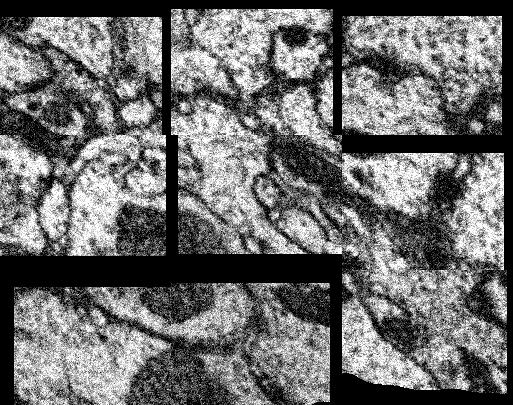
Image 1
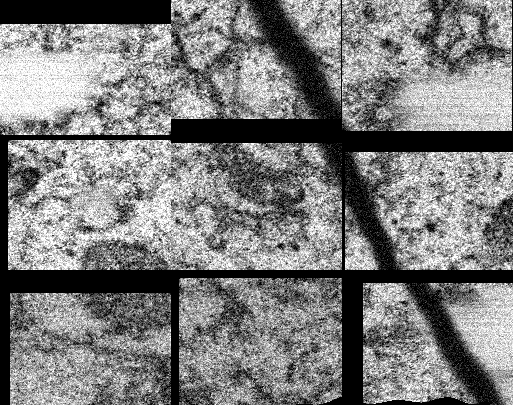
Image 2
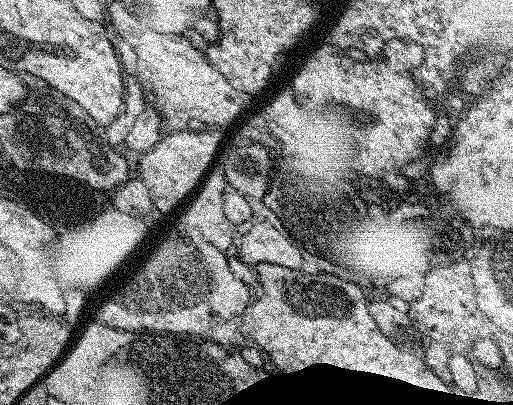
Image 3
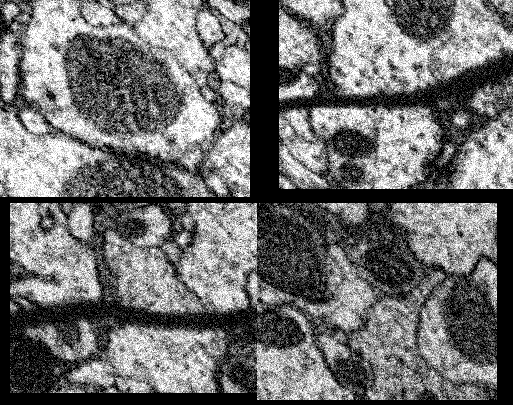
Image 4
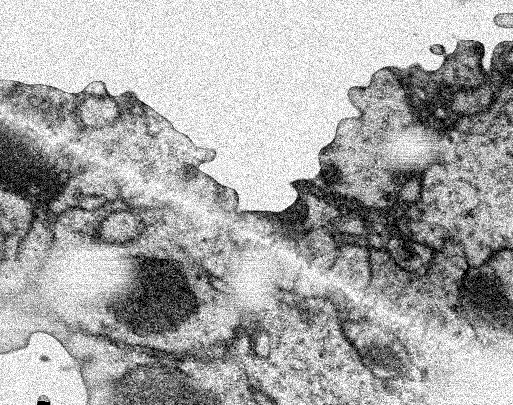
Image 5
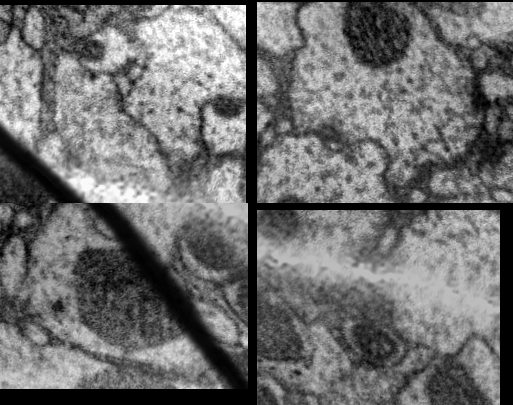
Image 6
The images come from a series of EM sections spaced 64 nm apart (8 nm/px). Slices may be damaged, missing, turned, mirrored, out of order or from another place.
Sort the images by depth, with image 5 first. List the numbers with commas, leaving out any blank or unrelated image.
5, 2, 1, 6, 4, 3

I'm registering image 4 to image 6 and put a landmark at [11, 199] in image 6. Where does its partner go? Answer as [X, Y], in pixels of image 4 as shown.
[18, 364]

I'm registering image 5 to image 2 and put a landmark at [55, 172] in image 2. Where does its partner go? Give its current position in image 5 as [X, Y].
[80, 180]

